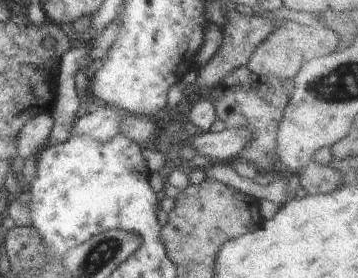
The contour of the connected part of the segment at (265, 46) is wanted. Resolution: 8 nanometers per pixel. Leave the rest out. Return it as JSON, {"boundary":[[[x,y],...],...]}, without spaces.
{"boundary":[[[290,20],[280,22],[256,49],[251,52],[246,66],[250,71],[261,76],[270,76],[281,80],[293,79],[298,70],[310,58],[327,56],[338,47],[338,35],[332,28],[322,25],[307,26]]]}

